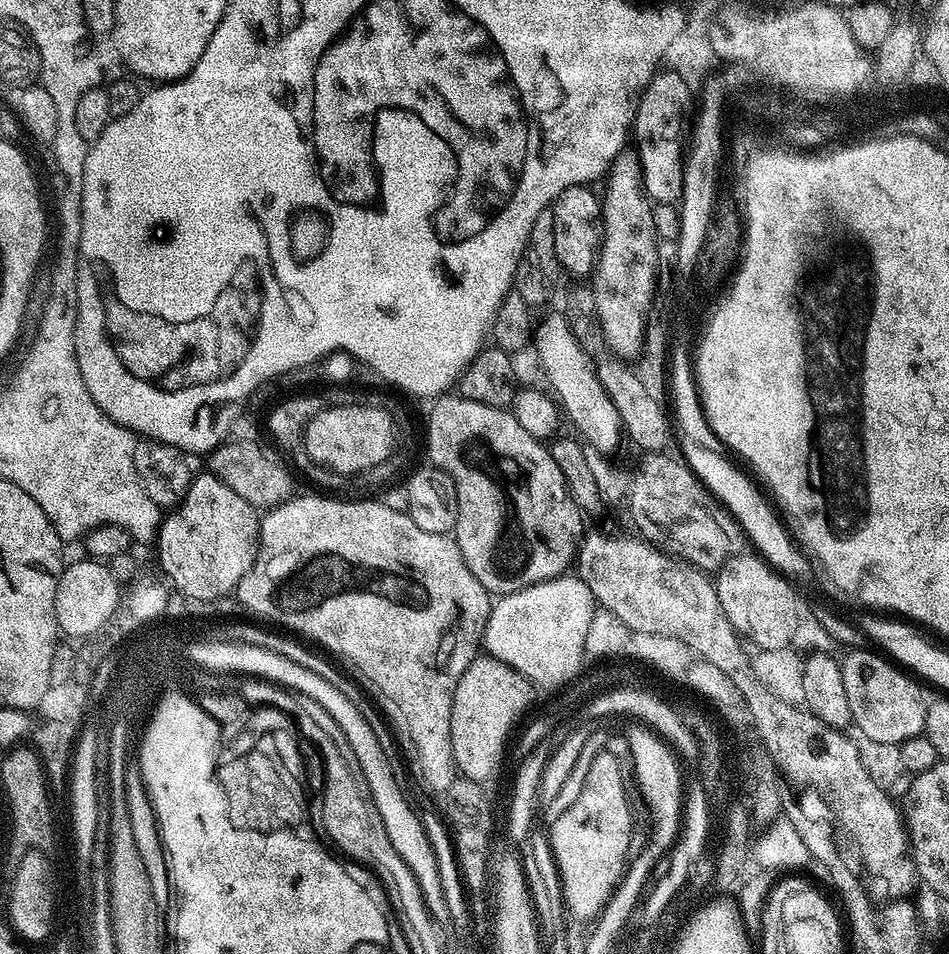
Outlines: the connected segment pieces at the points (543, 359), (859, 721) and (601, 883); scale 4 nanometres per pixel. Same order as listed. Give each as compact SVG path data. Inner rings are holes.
M559 311L549 316L539 317L534 328L534 348L540 359L540 368L548 379L547 387L554 397L561 413L581 432L583 443L589 449L595 449L603 454L611 454L622 439L622 425L618 410L610 395L599 381L593 358L575 334L567 319ZM584 435L584 436L583 436Z
M849 651L849 656L843 657L840 665L842 684L846 686L846 696L850 698L852 723L856 728L860 727L865 741L901 745L923 733L929 701L924 700L920 684L907 671L901 670L883 655L875 656L868 651Z
M605 750L594 758L589 768L583 769L586 783L580 797L558 817L558 822L550 825L550 841L559 882L563 888L562 904L569 908L580 920L599 917L616 891L628 860L628 847L632 844L632 808L628 805L628 788L624 785L624 768L611 750Z

